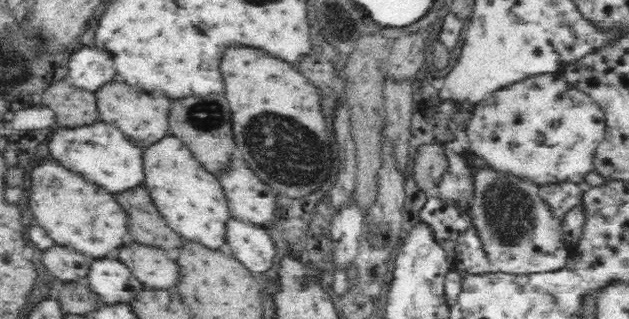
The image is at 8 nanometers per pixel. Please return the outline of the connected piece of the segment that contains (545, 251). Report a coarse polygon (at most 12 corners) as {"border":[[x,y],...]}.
{"border":[[474,174],[473,224],[494,270],[564,266],[536,184]]}

